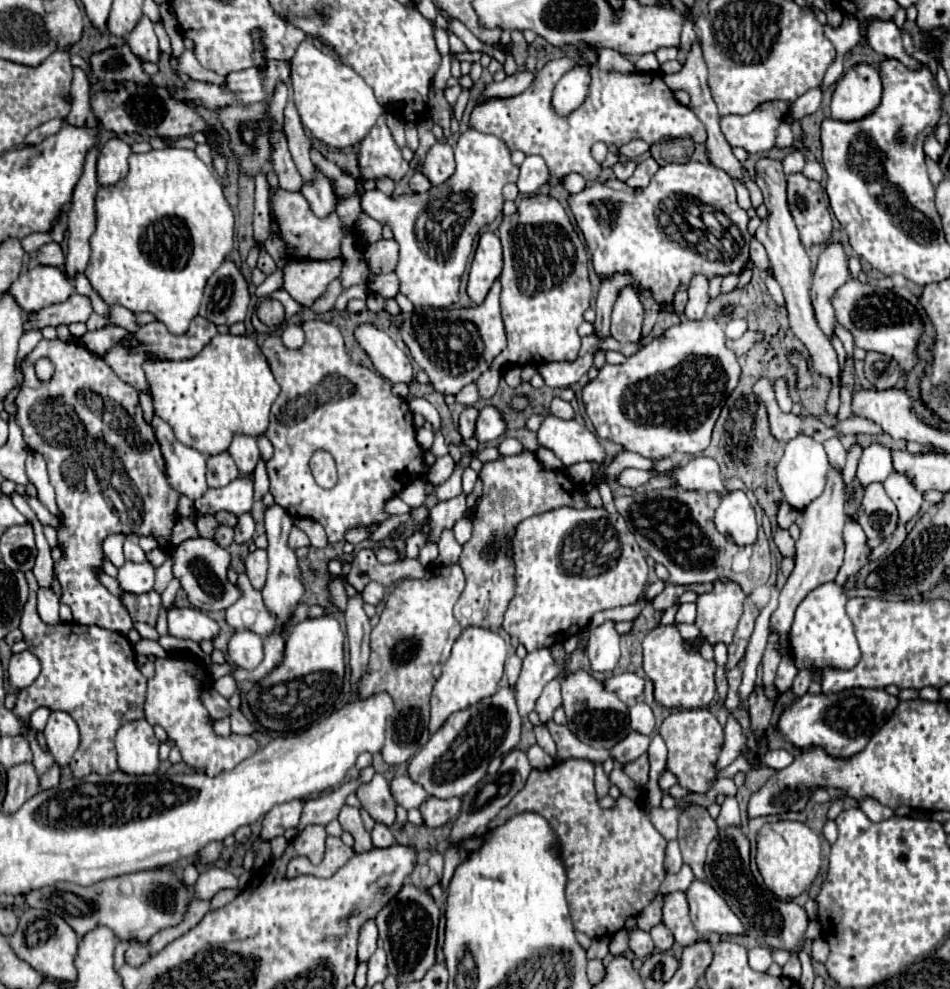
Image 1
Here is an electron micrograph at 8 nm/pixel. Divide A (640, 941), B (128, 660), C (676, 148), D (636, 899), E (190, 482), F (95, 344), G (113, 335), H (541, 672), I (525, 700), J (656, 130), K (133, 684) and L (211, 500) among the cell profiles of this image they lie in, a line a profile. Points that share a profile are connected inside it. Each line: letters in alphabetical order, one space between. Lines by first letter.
A
B K
C
D
E
F G
H I
J
L

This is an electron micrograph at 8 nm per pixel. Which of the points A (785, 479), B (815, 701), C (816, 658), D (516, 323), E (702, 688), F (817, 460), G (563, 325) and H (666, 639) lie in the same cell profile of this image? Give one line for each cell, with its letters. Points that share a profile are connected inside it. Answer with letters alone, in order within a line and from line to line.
A F
B
C
D G
E H

